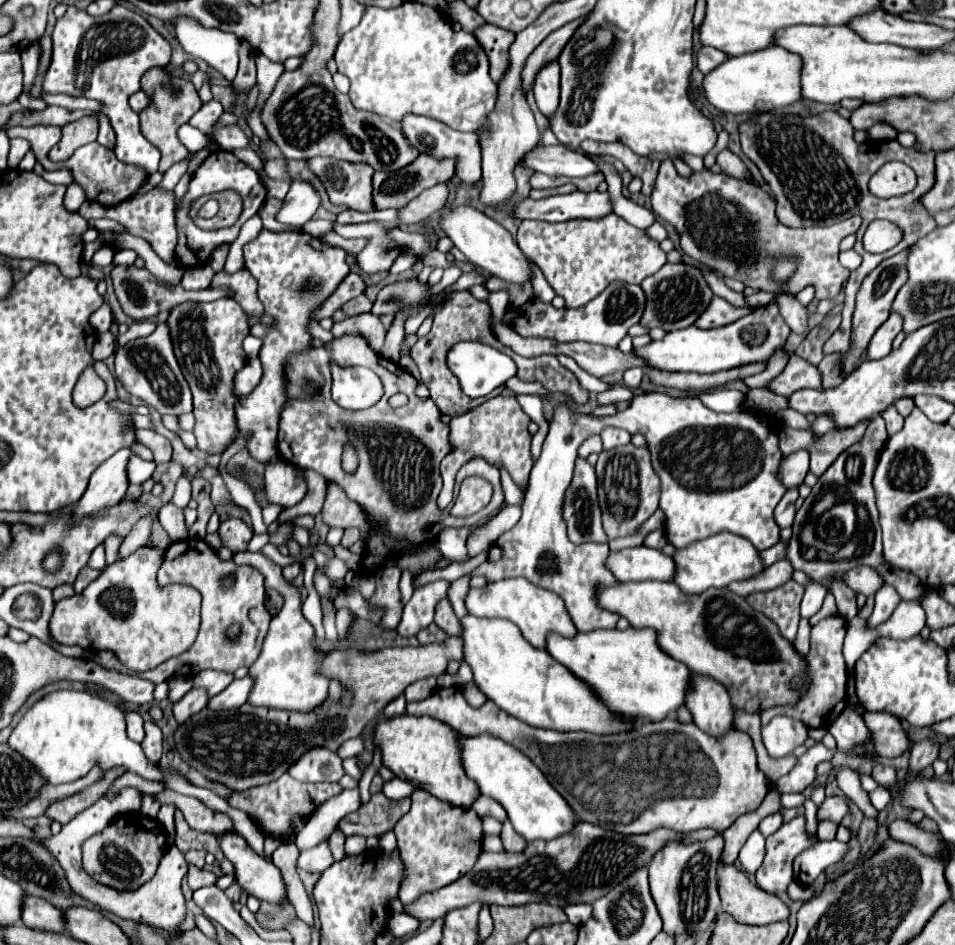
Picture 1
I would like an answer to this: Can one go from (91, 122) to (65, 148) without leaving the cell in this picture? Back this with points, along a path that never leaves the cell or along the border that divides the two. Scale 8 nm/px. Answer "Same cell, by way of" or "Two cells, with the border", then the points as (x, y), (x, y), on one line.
Same cell, by way of (80, 137)

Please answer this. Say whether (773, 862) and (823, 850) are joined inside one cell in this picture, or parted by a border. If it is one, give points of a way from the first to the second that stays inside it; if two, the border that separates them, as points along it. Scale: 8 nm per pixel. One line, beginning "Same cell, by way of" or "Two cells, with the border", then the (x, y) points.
Two cells, with the border (793, 880), (793, 862), (796, 860), (796, 857), (798, 857), (798, 855), (801, 855), (806, 849), (813, 847), (819, 840)

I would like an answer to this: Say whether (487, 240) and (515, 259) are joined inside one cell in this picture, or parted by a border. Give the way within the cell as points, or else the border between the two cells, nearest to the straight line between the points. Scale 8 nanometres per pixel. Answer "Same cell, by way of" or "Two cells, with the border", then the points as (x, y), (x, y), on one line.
Same cell, by way of (490, 251)

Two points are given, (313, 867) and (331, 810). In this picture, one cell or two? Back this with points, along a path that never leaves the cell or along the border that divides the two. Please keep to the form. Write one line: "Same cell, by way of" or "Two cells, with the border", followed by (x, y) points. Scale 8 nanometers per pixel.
Two cells, with the border (300, 850), (313, 849), (314, 847), (320, 845), (320, 843), (323, 843), (325, 840), (328, 840)

